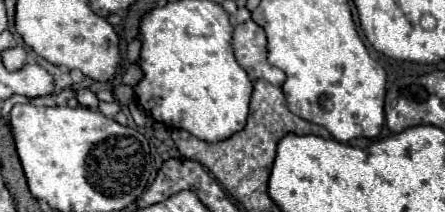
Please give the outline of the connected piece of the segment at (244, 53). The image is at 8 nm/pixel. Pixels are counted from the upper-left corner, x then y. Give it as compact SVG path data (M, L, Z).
M254 20L236 24L230 44L232 44L238 64L246 70L250 80L262 78L276 86L280 86L284 82L284 78L286 78L284 72L280 72L280 68L272 66L266 58L266 54L268 54L266 36L264 36L264 30Z

